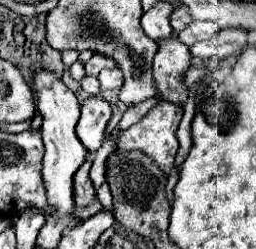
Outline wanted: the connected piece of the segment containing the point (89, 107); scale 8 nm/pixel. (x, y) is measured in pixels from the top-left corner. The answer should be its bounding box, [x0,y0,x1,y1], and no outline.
[77,96,113,152]

